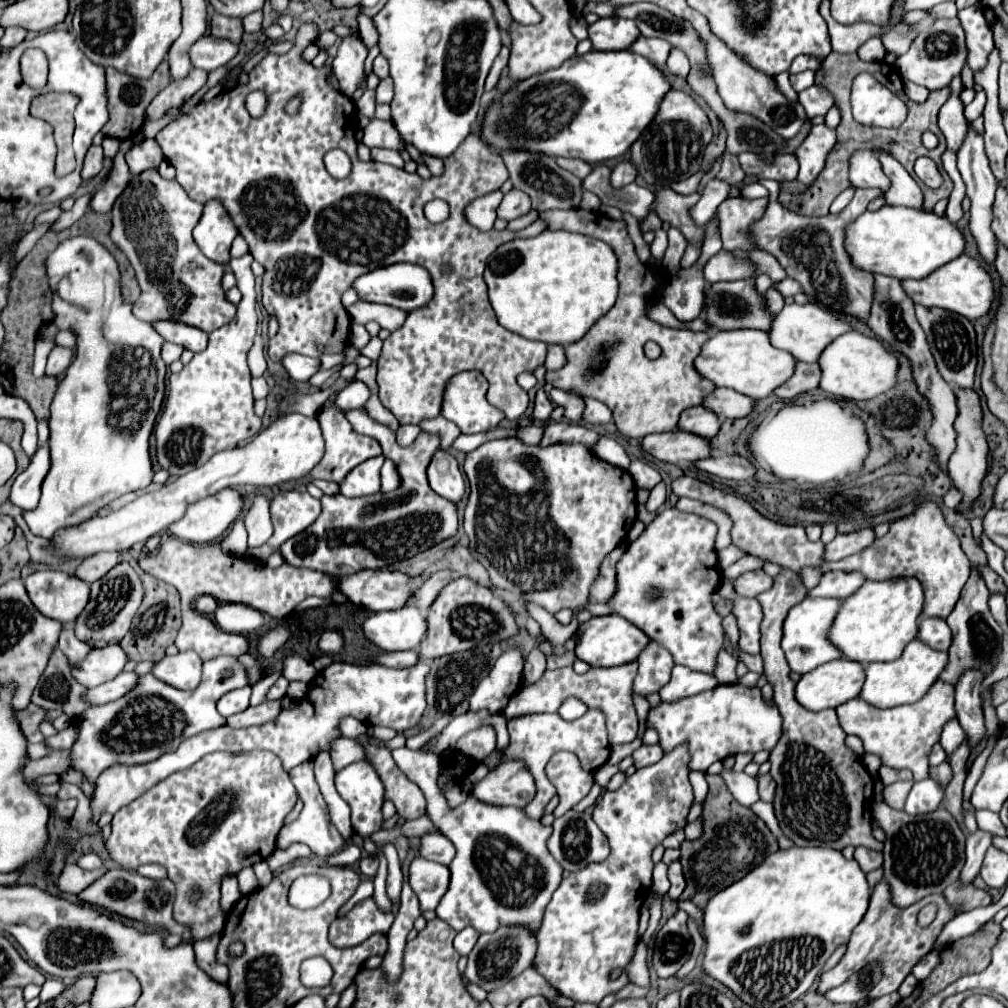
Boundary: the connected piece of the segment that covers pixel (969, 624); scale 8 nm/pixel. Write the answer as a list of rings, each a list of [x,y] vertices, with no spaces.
[[[972,569],[970,579],[964,585],[962,595],[960,595],[954,611],[946,619],[948,625],[950,625],[950,629],[954,629],[954,641],[952,641],[952,649],[948,651],[950,653],[948,669],[944,669],[944,673],[940,675],[940,679],[944,683],[948,683],[948,685],[956,685],[960,681],[960,677],[966,671],[970,671],[970,669],[978,669],[986,677],[998,665],[998,661],[1000,661],[1004,631],[1002,631],[1002,627],[990,615],[990,609],[986,605],[988,597],[990,597],[988,587],[980,579],[980,575]]]

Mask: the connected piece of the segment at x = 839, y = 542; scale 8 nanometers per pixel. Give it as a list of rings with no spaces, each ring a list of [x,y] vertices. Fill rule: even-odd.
[[[862,529],[856,533],[848,533],[848,535],[836,535],[836,539],[826,545],[822,559],[824,561],[836,561],[836,559],[848,557],[852,553],[858,553],[860,549],[864,549],[872,541],[874,541],[872,529]]]

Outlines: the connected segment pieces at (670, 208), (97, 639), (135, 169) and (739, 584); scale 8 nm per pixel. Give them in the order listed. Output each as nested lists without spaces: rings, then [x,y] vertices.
[[[664,187],[664,189],[654,191],[654,203],[648,209],[650,213],[656,213],[664,223],[670,223],[672,227],[680,229],[684,233],[684,237],[688,239],[688,247],[686,247],[686,253],[684,253],[684,259],[682,259],[682,267],[692,265],[700,257],[704,227],[698,229],[688,215],[688,209],[698,199],[700,199],[700,193],[680,195],[676,191],[672,191],[670,187]]]
[[[122,561],[114,569],[110,569],[102,579],[94,581],[92,593],[90,593],[90,603],[86,605],[84,613],[76,619],[76,637],[90,647],[102,647],[110,643],[120,643],[122,637],[130,631],[132,619],[136,611],[140,609],[140,603],[144,599],[144,585],[136,569],[128,563]]]
[[[144,139],[126,153],[126,163],[132,175],[140,175],[146,169],[156,169],[164,161],[164,153],[154,139]]]
[[[762,569],[744,573],[734,581],[734,589],[740,597],[758,597],[760,593],[768,591],[772,585],[774,585],[774,577],[766,575]]]

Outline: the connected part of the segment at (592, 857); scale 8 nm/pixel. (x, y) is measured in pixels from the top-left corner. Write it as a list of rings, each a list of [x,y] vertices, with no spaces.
[[[574,809],[566,811],[562,817],[554,819],[552,823],[552,835],[548,839],[548,849],[552,855],[556,855],[556,861],[568,869],[568,871],[580,871],[584,869],[588,863],[592,861],[604,861],[610,853],[610,847],[608,847],[608,839],[606,835],[596,827],[596,823],[592,821],[592,815],[590,811],[584,811],[584,813],[578,813]]]

